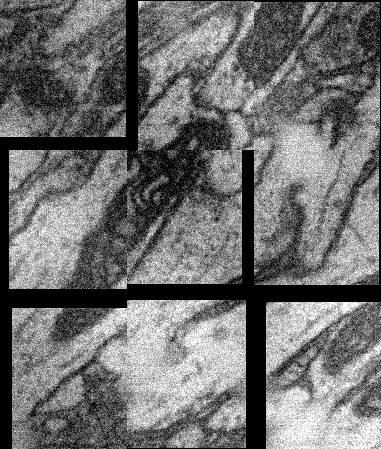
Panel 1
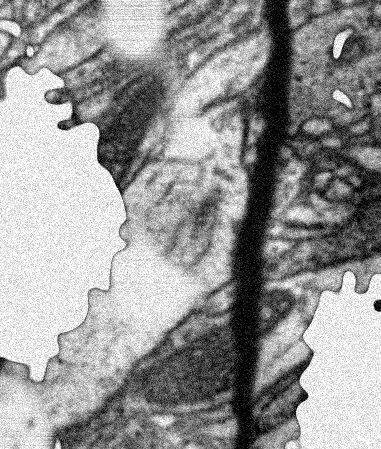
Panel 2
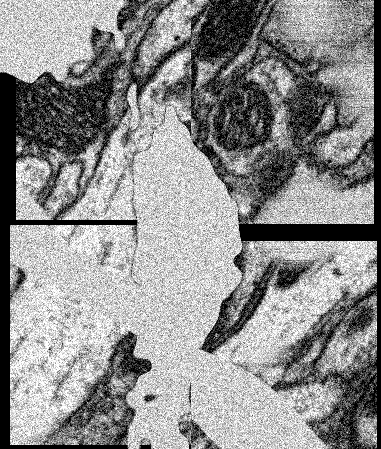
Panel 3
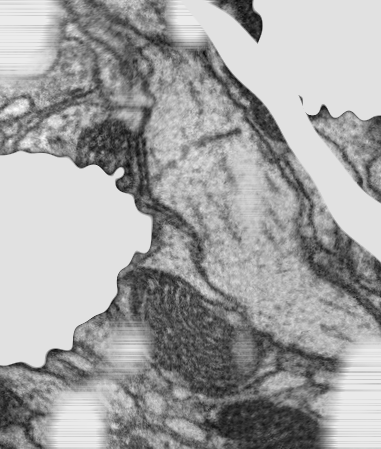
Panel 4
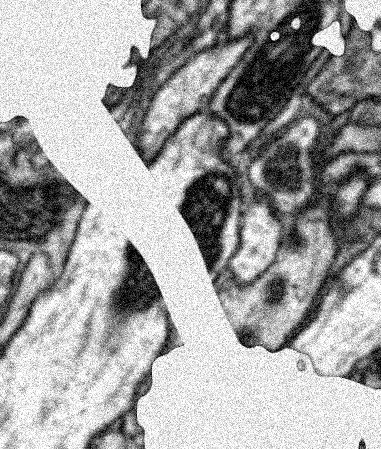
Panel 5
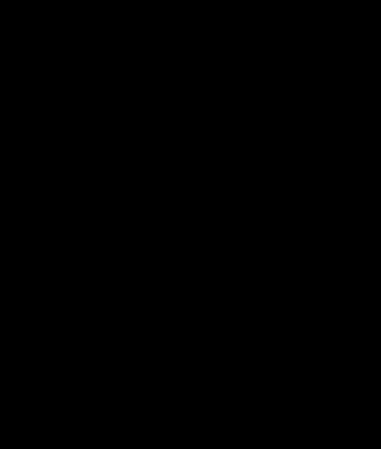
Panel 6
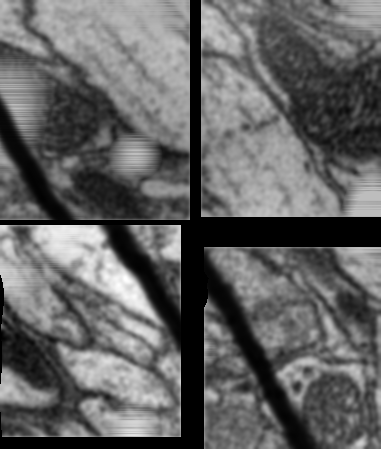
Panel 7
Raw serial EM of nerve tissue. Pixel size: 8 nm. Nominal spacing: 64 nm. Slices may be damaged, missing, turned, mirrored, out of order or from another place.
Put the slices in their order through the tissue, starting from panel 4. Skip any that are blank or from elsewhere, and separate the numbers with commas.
4, 7, 2, 3, 5, 1

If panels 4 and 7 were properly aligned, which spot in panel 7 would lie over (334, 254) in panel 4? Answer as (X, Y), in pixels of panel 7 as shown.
(182, 15)

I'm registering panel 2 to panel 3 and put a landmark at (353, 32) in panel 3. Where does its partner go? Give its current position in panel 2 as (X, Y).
(345, 116)

